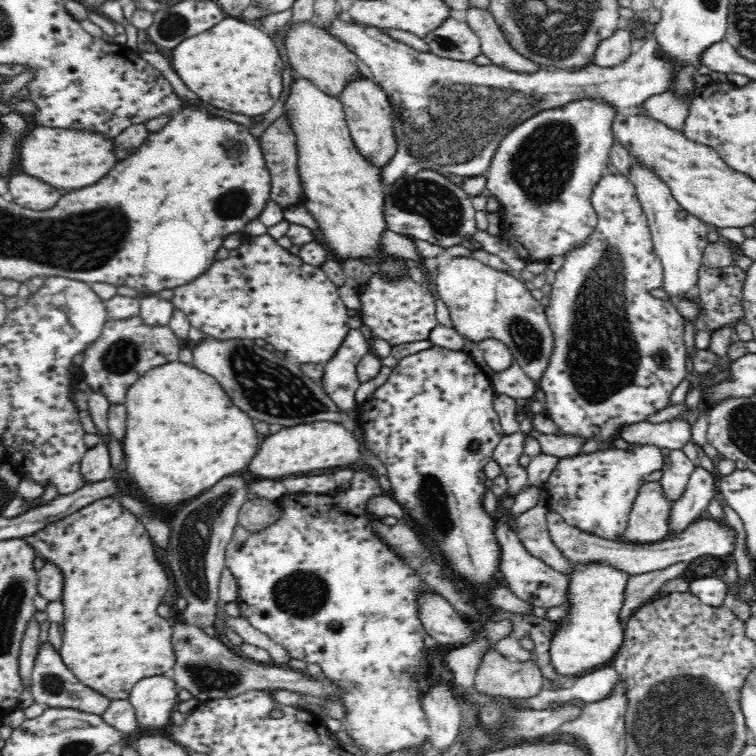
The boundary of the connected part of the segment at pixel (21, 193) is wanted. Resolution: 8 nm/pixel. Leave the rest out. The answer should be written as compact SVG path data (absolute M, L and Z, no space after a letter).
M17 174L8 176L7 197L20 206L42 211L52 208L60 200L60 192L32 176Z

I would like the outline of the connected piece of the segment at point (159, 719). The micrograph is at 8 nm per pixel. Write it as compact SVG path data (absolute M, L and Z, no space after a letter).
M169 674L139 680L130 692L140 729L149 733L165 731L172 723L170 714L175 710L179 689Z

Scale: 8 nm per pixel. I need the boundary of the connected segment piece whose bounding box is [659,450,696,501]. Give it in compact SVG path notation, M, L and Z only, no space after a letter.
M682 450L672 452L672 464L662 470L664 476L659 481L668 501L675 501L683 496L695 468L692 460L689 460Z

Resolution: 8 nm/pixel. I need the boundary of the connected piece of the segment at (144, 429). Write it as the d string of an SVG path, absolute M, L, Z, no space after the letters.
M176 361L148 370L128 388L124 405L127 414L126 436L122 440L125 454L123 476L136 487L140 495L142 492L146 494L142 499L151 510L184 505L200 496L200 492L208 491L216 482L220 482L220 478L240 472L258 452L260 442L252 418L234 406L234 402L212 376L196 370L193 365Z

